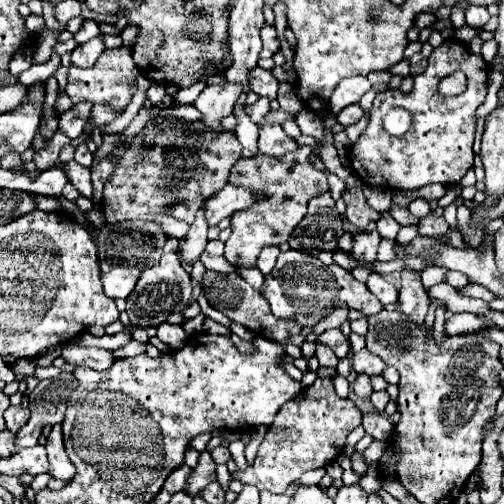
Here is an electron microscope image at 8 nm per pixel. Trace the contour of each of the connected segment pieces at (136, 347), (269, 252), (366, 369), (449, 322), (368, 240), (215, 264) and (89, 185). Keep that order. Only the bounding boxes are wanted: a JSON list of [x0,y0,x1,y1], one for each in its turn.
[[113,340,146,358],[257,246,279,276],[351,350,385,376],[445,312,489,334],[353,232,379,260],[201,240,237,274],[65,160,93,198]]

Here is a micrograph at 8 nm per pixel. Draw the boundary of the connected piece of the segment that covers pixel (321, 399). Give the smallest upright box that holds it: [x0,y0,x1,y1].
[231,378,361,494]

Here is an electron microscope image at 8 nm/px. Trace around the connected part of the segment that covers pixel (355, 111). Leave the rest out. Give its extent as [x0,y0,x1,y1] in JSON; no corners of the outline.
[337,104,365,126]

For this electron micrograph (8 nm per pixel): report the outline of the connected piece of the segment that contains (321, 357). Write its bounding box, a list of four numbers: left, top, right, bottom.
[315,346,339,368]

